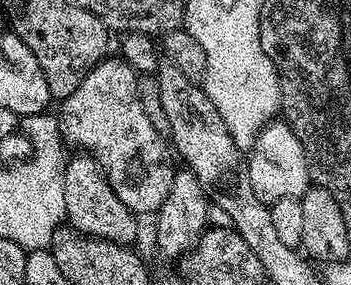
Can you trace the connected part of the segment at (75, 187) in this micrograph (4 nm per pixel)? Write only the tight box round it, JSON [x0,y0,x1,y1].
[63,155,138,246]

